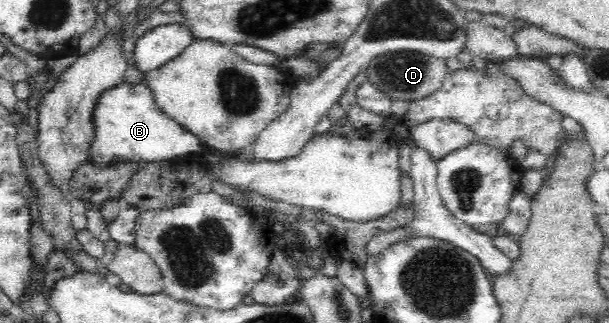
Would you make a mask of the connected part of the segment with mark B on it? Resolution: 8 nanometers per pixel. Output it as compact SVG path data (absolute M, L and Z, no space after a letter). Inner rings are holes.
M124 82L113 90L103 92L93 111L93 124L95 141L88 159L95 164L110 164L115 160L161 162L186 156L187 153L201 154L206 149L199 136L192 134L157 107L145 83L130 85Z

